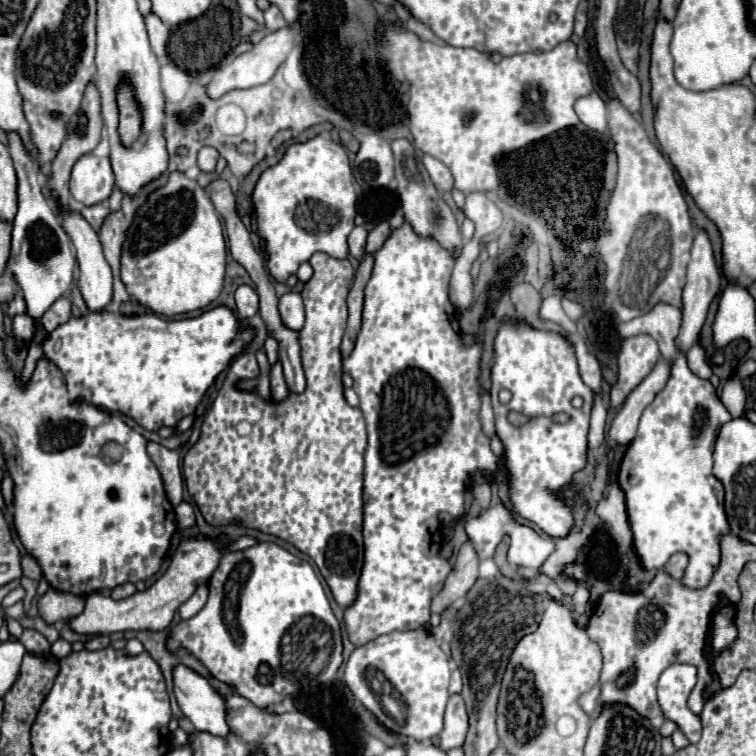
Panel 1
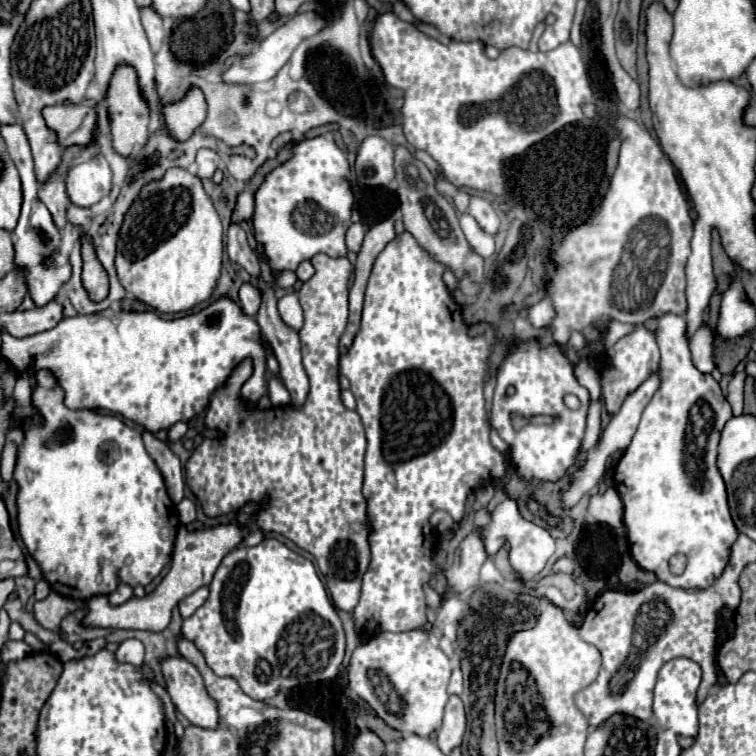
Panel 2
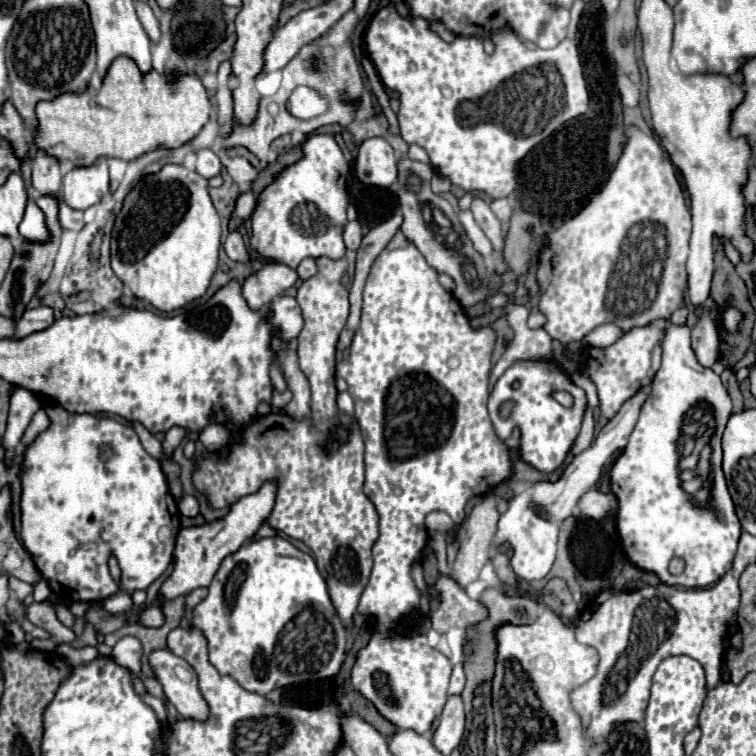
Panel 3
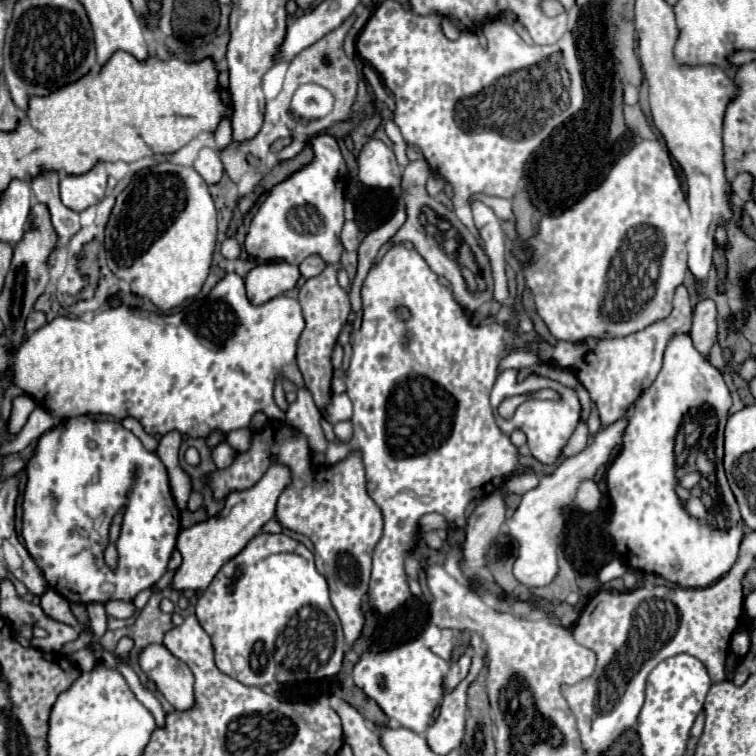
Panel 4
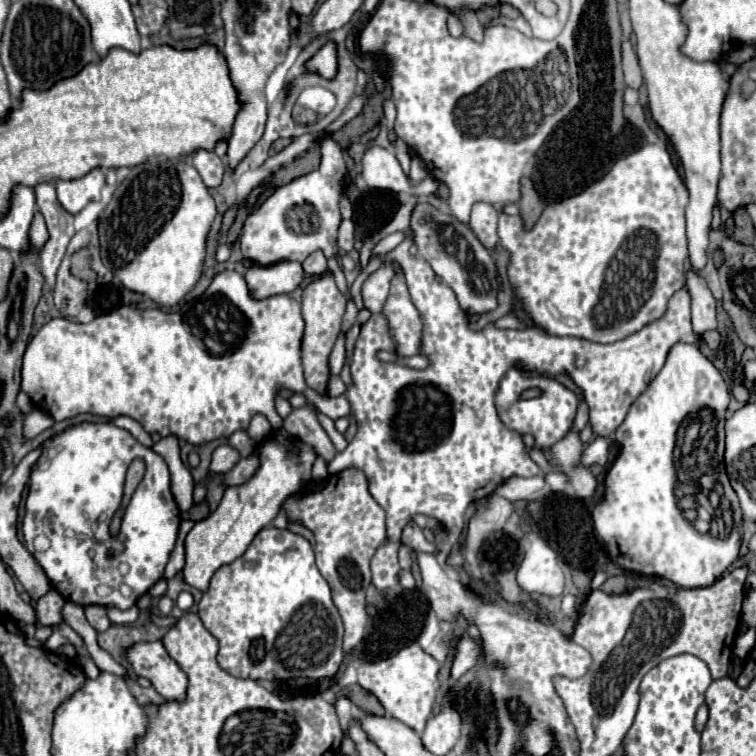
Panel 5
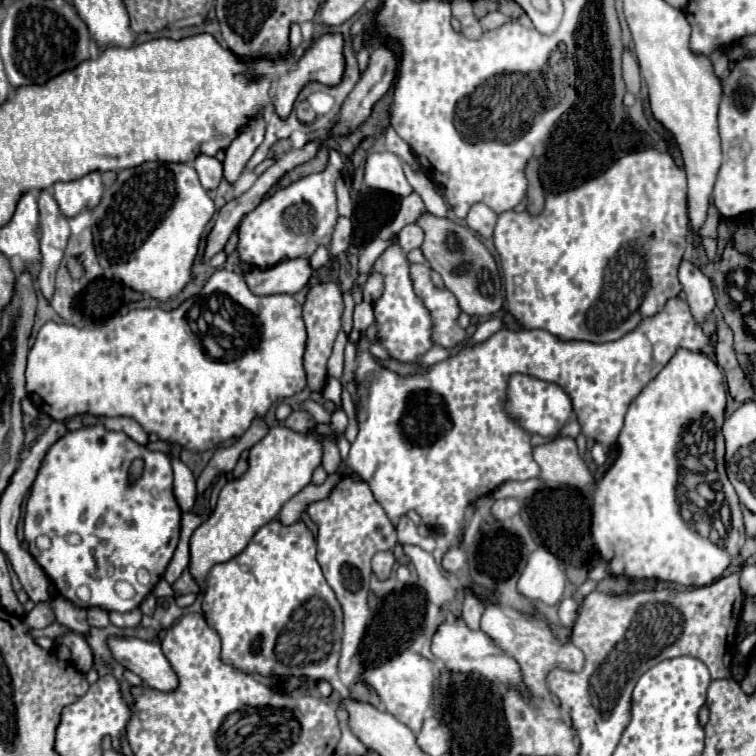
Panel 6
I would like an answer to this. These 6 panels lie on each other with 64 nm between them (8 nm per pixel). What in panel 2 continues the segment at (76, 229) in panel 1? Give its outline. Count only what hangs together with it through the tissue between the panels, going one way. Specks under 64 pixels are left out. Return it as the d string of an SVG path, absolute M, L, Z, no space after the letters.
M82 230L80 236L82 236L82 258L84 258L84 272L82 272L84 288L88 290L92 300L102 300L108 294L108 276L94 254L92 242L84 236Z

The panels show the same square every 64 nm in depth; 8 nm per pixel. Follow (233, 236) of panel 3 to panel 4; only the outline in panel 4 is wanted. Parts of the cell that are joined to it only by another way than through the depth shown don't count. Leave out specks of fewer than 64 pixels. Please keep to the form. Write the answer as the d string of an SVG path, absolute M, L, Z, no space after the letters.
M226 238L224 242L222 242L222 246L220 246L220 252L222 252L222 256L224 258L230 258L230 260L234 260L234 258L238 258L240 256L240 246L238 246L238 242L236 242L236 238Z

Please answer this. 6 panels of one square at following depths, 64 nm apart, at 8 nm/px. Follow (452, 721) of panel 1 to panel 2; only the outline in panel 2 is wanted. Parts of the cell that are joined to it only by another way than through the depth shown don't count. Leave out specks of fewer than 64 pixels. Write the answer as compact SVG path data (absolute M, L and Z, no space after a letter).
M450 696L446 710L444 710L444 720L442 726L436 732L436 744L444 754L450 754L452 748L462 744L462 736L466 730L466 714L462 700L458 696Z

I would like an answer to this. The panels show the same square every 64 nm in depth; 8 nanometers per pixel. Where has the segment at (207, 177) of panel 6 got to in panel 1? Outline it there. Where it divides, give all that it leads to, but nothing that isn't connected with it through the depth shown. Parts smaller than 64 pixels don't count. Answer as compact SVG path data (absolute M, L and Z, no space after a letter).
M202 148L198 152L198 168L202 172L214 172L216 162L218 162L218 152L214 148Z

